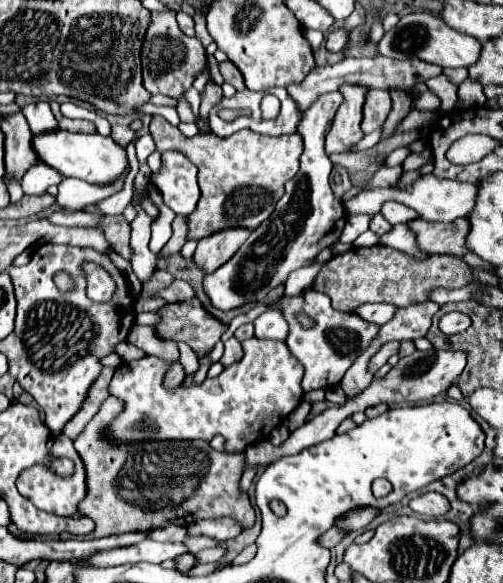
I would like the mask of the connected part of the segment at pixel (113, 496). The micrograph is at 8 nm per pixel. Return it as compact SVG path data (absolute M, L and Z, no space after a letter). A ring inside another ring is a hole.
M108 397L100 411L94 415L94 419L86 425L86 429L78 435L74 441L74 447L84 461L86 467L86 499L78 505L78 513L84 517L90 517L96 523L96 529L82 539L100 539L108 535L118 533L130 533L130 531L152 531L158 527L166 527L168 523L176 523L180 519L180 525L190 525L196 519L218 519L218 517L232 517L244 525L244 529L254 525L254 509L250 505L248 495L240 489L240 477L244 473L244 455L242 451L228 453L228 451L214 451L208 441L158 441L158 443L136 443L136 445L110 445L104 439L106 425L122 411L122 403L116 397ZM130 459L130 471L138 471L138 479L128 471L124 473L124 467Z

